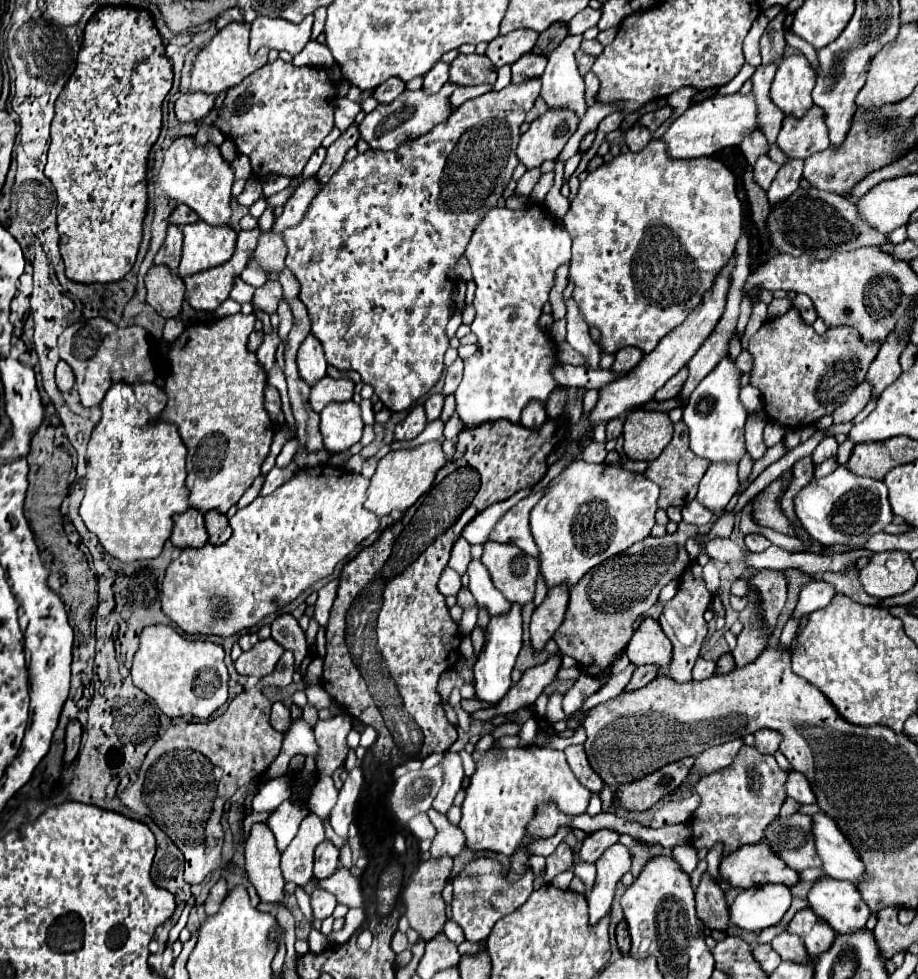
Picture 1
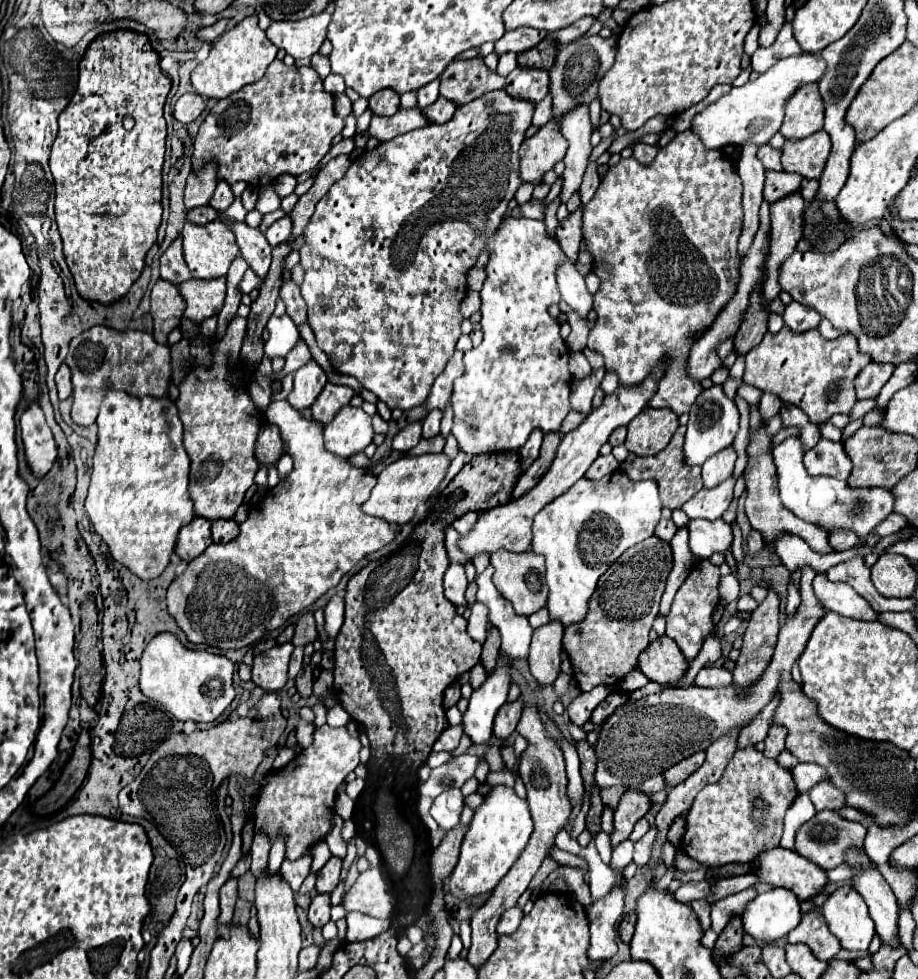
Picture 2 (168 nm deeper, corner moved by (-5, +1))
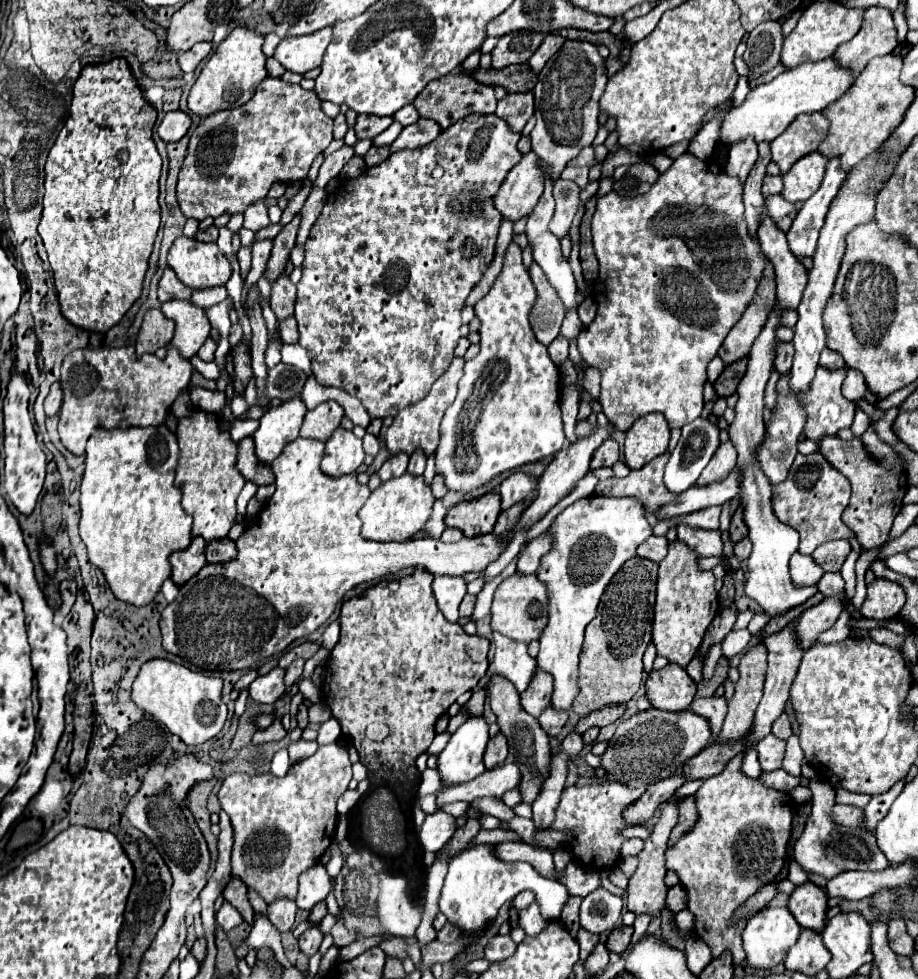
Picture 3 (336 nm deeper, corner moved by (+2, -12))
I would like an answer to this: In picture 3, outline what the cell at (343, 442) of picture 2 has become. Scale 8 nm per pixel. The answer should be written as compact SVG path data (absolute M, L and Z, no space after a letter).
M336 428L326 442L326 452L322 458L322 472L328 476L354 474L364 460L362 440L344 428Z

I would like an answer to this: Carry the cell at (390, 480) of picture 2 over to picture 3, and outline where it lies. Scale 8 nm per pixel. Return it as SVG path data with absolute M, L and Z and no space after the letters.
M404 474L396 480L388 480L378 490L374 490L366 500L366 504L360 508L358 512L362 520L360 534L376 542L406 542L424 528L424 524L432 514L434 500L436 498L432 496L430 488L424 484L422 478Z

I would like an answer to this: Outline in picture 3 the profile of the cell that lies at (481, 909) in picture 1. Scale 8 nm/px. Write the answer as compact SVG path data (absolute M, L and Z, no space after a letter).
M498 934L486 946L486 960L500 962L500 960L510 958L514 952L516 952L516 944L512 942L512 938L508 934L506 936L500 936Z

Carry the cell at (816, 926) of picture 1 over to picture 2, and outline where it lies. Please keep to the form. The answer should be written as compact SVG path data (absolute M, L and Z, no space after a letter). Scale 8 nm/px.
M811 909L801 917L801 923L789 931L789 943L805 943L821 961L833 959L841 951L839 939L829 931L819 909Z

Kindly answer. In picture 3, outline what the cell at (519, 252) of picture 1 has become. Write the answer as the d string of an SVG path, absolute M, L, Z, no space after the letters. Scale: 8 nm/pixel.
M510 244L500 276L490 292L476 302L474 310L480 318L480 354L466 362L464 376L458 384L458 396L446 410L440 426L440 444L436 450L436 474L444 478L448 490L468 494L502 472L522 468L530 462L538 462L546 456L554 456L564 446L562 414L560 414L560 372L558 366L548 360L546 346L540 344L528 324L528 312L536 302L536 290L530 274L522 264L522 250L518 244Z

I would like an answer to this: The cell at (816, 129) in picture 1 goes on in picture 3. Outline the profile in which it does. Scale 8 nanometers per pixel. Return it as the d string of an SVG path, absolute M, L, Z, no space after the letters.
M812 152L804 156L804 160L798 160L792 166L792 172L788 172L788 176L782 176L782 182L784 182L782 196L788 202L808 200L822 184L826 162L828 158L822 156L820 152Z

